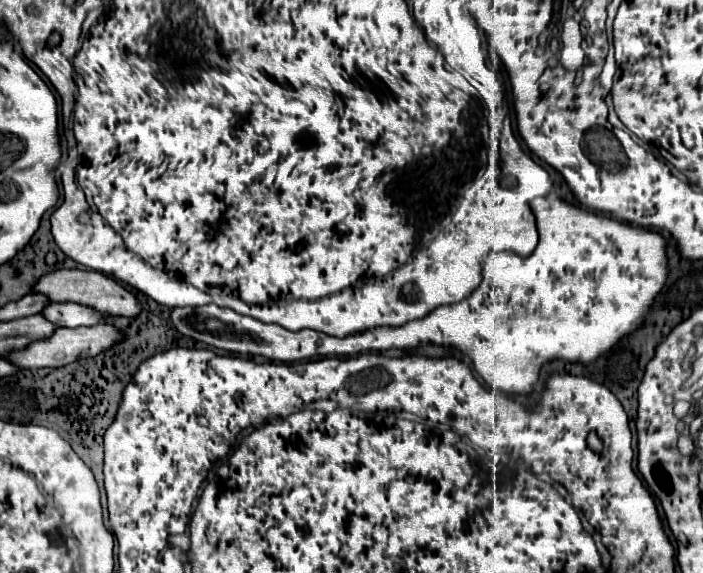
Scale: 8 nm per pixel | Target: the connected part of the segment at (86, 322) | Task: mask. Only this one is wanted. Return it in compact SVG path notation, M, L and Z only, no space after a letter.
M70 302L64 304L48 304L42 310L42 316L56 324L56 326L66 326L66 328L78 328L78 326L92 326L102 322L102 314L94 314L92 310L86 310L86 306L74 306Z

